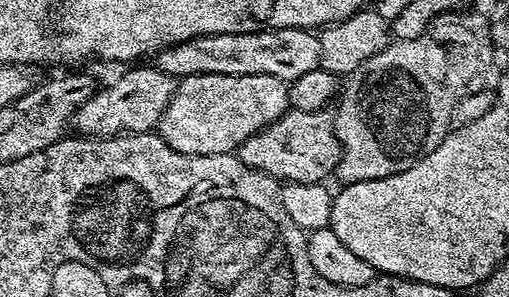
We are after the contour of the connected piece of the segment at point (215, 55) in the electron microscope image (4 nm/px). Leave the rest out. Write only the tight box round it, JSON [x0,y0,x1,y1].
[152,28,320,82]

